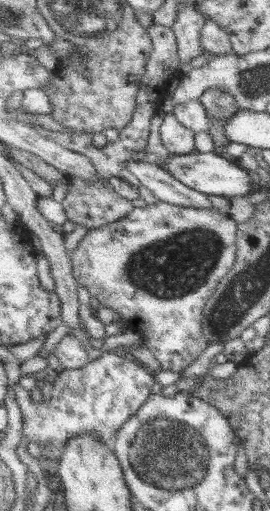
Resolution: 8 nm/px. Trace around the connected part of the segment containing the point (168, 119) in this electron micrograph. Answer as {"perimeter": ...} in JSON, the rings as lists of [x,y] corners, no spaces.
{"perimeter":[[[174,112],[165,116],[160,133],[162,142],[172,154],[188,155],[198,152],[195,146],[196,133],[193,129],[187,128]]]}

